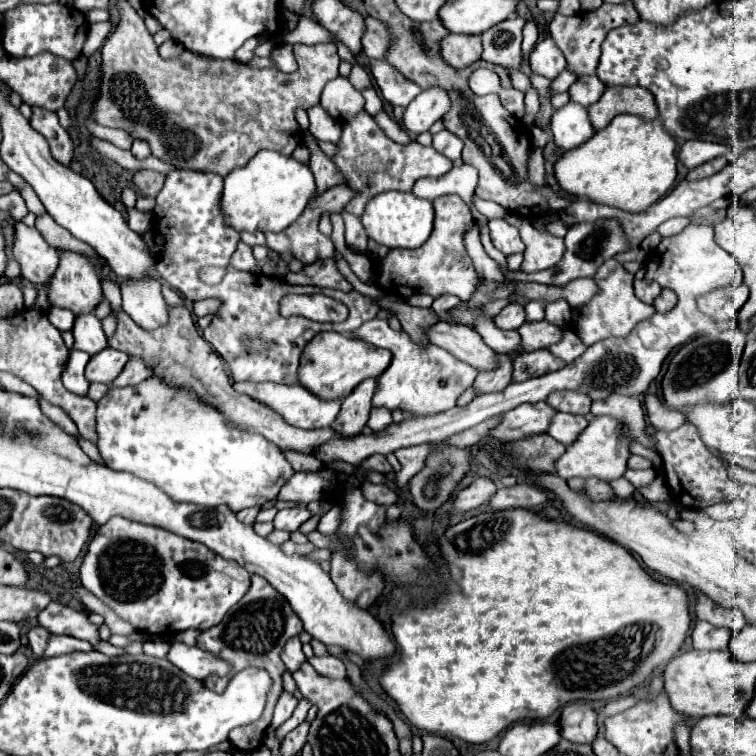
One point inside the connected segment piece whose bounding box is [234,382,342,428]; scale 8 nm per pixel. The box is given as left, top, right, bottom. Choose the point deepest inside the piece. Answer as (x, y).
(298, 406)

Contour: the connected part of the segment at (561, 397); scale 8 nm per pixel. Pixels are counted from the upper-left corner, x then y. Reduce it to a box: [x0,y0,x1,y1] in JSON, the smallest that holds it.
[546,390,592,414]

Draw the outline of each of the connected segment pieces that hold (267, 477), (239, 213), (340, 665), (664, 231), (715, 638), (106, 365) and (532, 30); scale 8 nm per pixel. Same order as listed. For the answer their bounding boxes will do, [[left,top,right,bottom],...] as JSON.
[[96,376,294,512],[222,150,316,232],[308,656,346,678],[658,218,692,236],[694,620,732,650],[86,348,128,384],[522,20,538,56]]

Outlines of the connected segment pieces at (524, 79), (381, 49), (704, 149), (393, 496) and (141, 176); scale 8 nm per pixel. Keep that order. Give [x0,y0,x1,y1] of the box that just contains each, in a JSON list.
[[508,68,530,92],[362,18,392,58],[680,140,730,168],[360,484,398,506],[132,170,166,198]]

